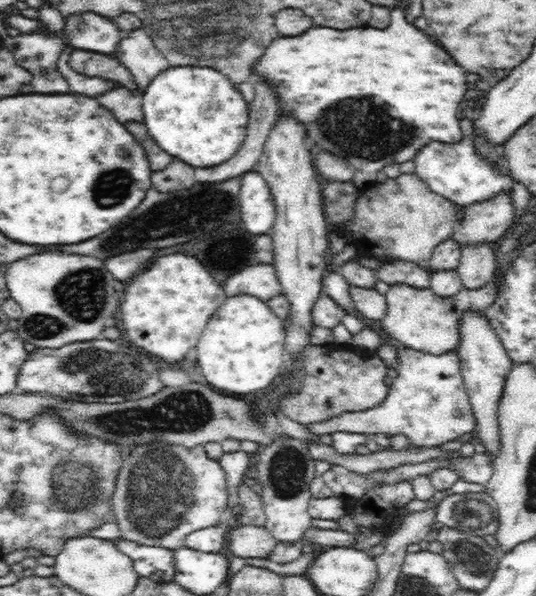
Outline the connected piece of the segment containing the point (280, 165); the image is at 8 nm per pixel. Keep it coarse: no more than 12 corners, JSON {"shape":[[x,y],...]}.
{"shape":[[297,118],[274,123],[253,168],[276,221],[289,301],[285,350],[309,348],[327,273],[323,195]]}

